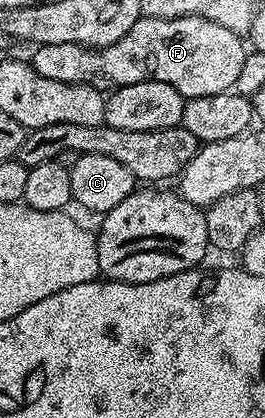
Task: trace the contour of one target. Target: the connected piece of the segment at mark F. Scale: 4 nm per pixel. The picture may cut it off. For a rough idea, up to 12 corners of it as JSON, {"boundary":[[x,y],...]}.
{"boundary":[[141,16],[108,49],[41,45],[47,81],[101,91],[236,88],[241,34],[201,17]]}

